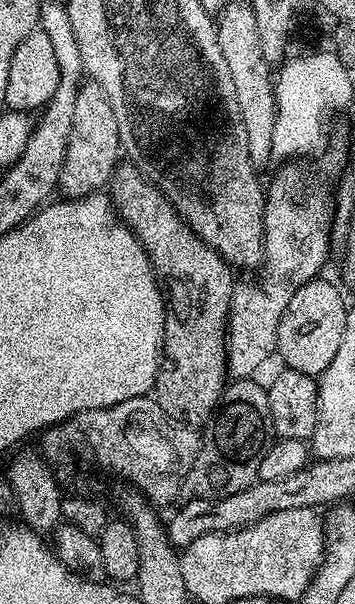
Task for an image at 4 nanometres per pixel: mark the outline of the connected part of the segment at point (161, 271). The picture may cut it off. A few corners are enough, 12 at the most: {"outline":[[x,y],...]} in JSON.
{"outline":[[122,163],[117,215],[177,324],[155,399],[204,425],[227,387],[234,273],[156,184]]}

